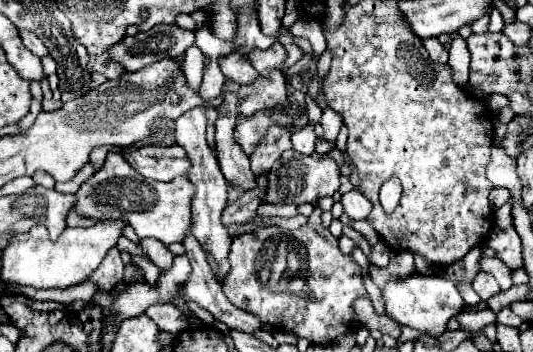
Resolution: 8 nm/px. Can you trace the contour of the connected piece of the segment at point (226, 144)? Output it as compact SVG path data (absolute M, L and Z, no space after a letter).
M235 93L223 95L223 105L219 107L223 113L215 123L215 139L217 139L217 161L229 185L235 185L243 191L251 191L257 187L257 177L251 173L249 157L239 149L233 139L233 129L239 119Z

